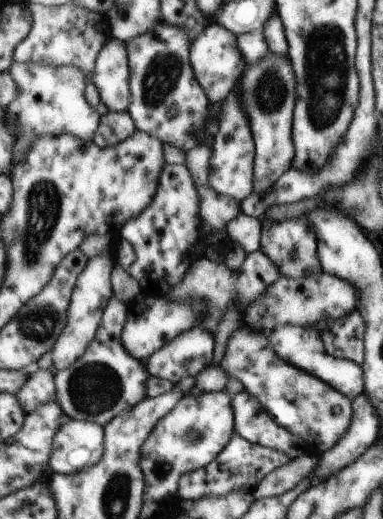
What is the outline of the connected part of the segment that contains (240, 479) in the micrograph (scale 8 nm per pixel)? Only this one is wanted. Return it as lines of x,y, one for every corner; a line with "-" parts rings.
234,434
226,448
209,465
182,475
178,483
176,497
196,501
202,497
224,497
230,491
244,491
251,494
257,489
260,481
280,467
290,463
290,457
280,451
250,443
240,435

